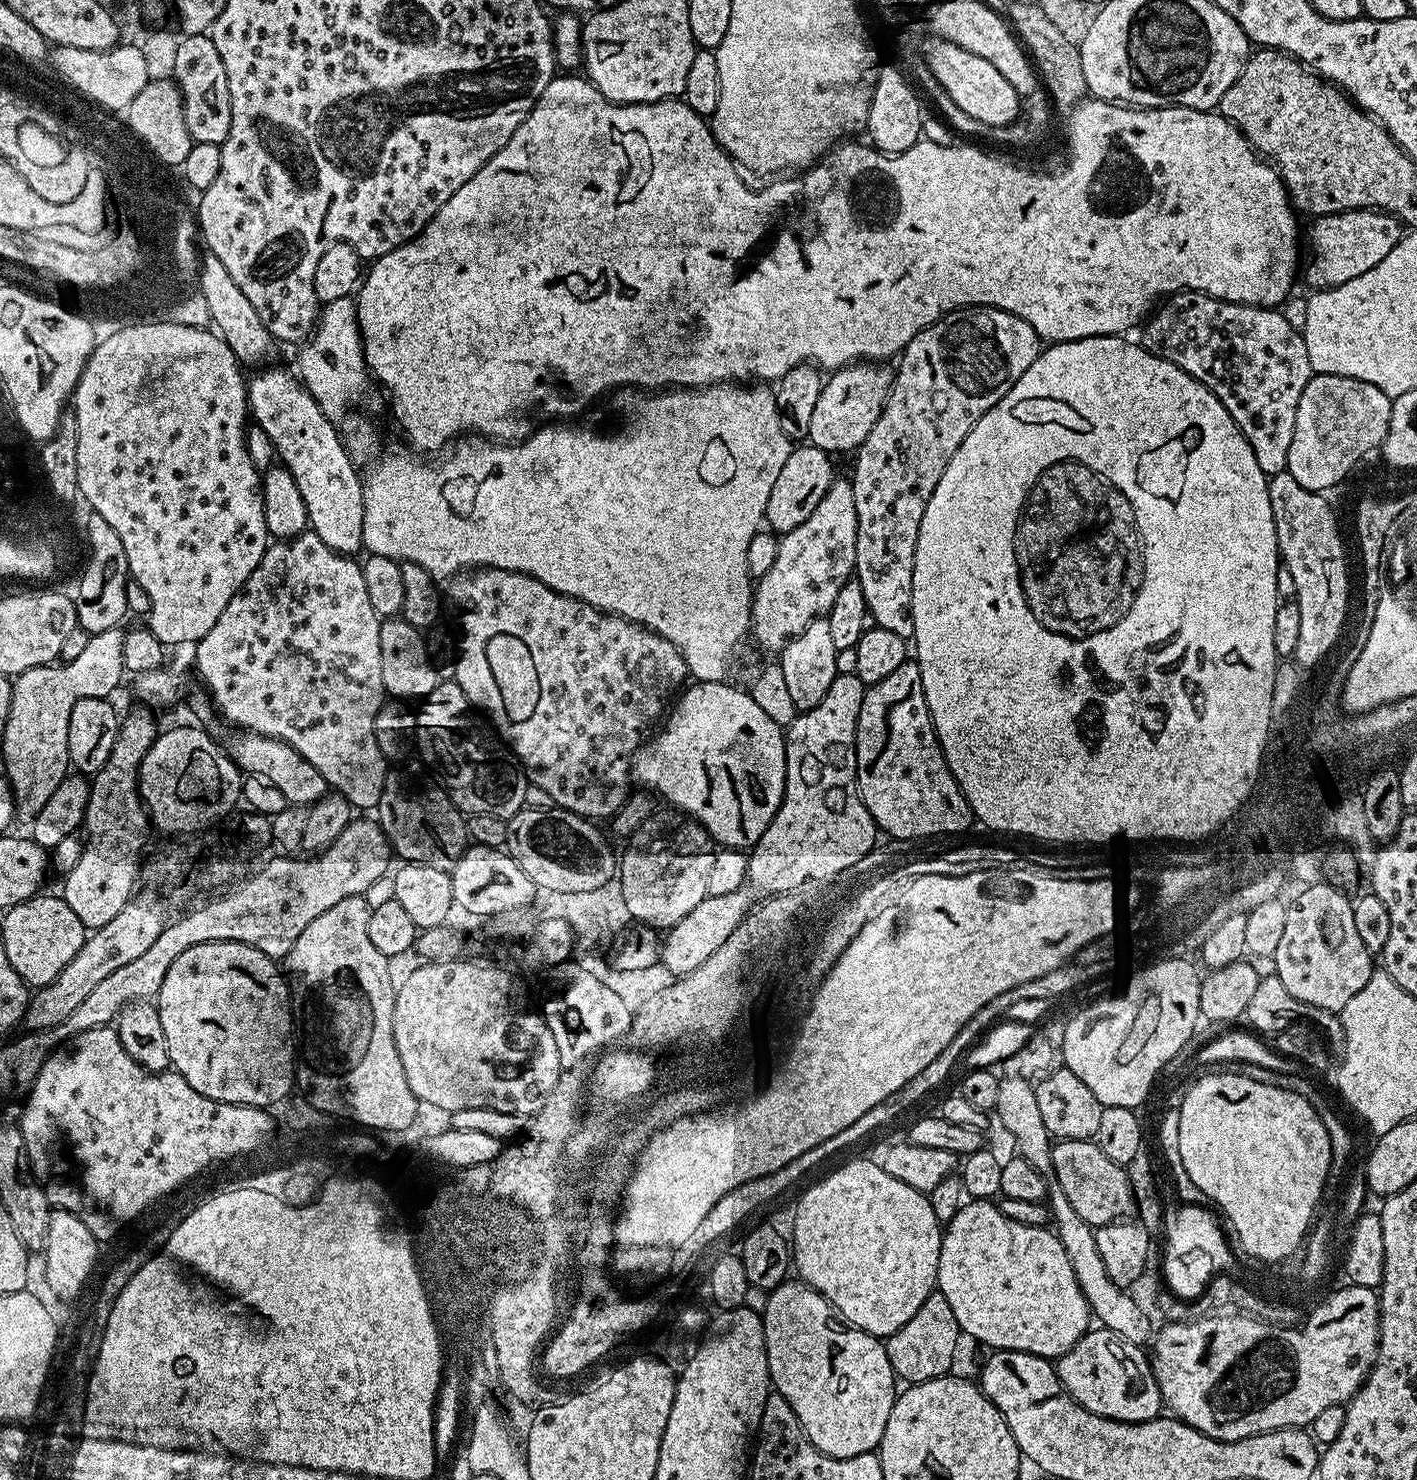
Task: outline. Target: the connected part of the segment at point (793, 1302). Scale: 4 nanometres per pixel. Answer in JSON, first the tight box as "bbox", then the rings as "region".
{"bbox":[762,1278,898,1458],"region":[[[789,1278],[768,1292],[762,1319],[771,1387],[790,1402],[790,1410],[794,1410],[812,1445],[834,1458],[876,1452],[898,1395],[898,1377],[890,1366],[887,1347],[870,1333],[845,1324],[832,1303],[799,1278]]]}

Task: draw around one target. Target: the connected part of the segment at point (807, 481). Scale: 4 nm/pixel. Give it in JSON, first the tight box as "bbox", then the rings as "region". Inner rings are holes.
{"bbox":[764,442,834,534],"region":[[[811,442],[801,443],[793,447],[790,458],[786,458],[786,466],[778,474],[774,482],[774,490],[770,490],[770,502],[766,502],[766,514],[764,519],[767,527],[777,534],[783,534],[802,526],[810,514],[814,514],[814,506],[822,502],[822,494],[830,490],[834,479],[832,473],[833,457],[815,448]]]}

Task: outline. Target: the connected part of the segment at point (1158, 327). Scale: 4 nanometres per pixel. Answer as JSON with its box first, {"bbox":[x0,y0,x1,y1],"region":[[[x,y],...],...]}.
{"bbox":[1142,290,1314,478],"region":[[[1185,290],[1167,297],[1147,317],[1143,328],[1142,346],[1145,350],[1155,356],[1163,356],[1174,362],[1174,366],[1186,370],[1186,374],[1202,382],[1202,386],[1209,388],[1218,402],[1226,406],[1230,418],[1234,418],[1238,430],[1242,430],[1246,442],[1250,442],[1250,450],[1254,450],[1254,458],[1258,458],[1258,466],[1262,466],[1265,476],[1271,478],[1287,469],[1298,400],[1314,375],[1297,325],[1295,328],[1276,308],[1255,308],[1253,304],[1235,304]]]}

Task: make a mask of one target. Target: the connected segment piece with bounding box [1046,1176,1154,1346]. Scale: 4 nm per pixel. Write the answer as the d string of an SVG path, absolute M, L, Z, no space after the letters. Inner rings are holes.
M1047 1177L1046 1182L1048 1190L1046 1200L1050 1205L1050 1220L1054 1225L1057 1238L1062 1242L1062 1246L1066 1246L1066 1255L1070 1258L1070 1266L1074 1266L1074 1274L1088 1303L1089 1313L1095 1319L1096 1316L1100 1319L1097 1320L1099 1327L1110 1329L1114 1334L1126 1338L1126 1342L1147 1345L1154 1336L1151 1318L1144 1313L1142 1305L1136 1304L1131 1291L1119 1288L1114 1278L1110 1278L1106 1270L1106 1262L1102 1262L1102 1254L1098 1254L1098 1242L1093 1225L1085 1222L1079 1216L1078 1210L1070 1206L1066 1194L1062 1194L1062 1186L1058 1185L1055 1177Z

